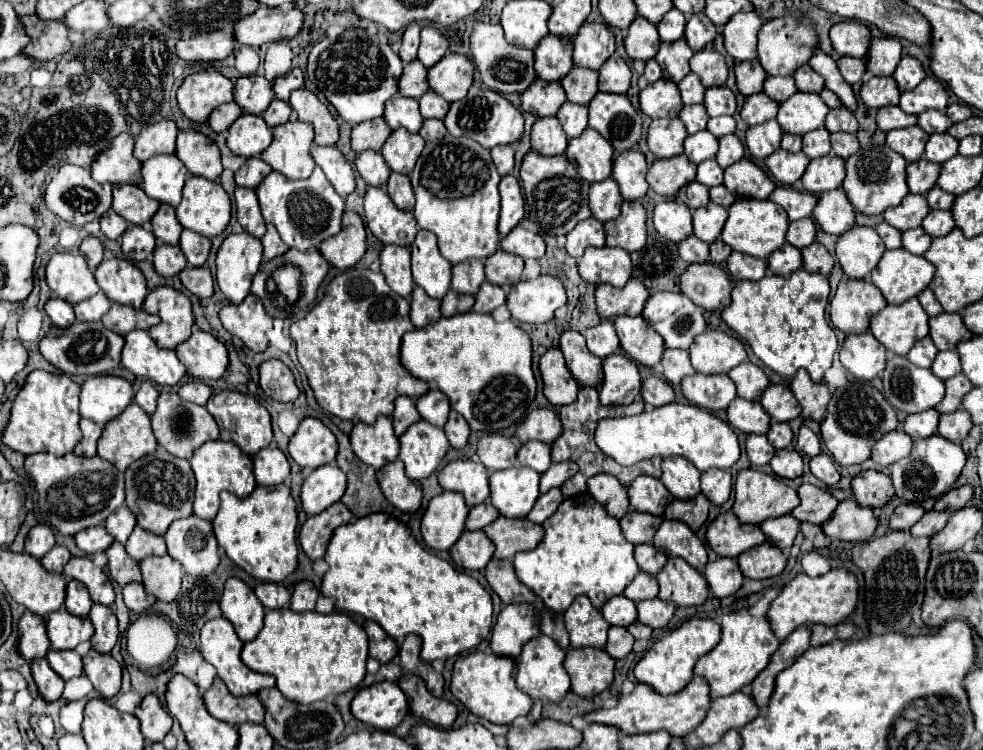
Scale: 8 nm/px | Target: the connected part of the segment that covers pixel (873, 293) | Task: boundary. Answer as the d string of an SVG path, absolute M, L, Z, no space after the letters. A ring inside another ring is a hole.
M867 278L839 282L839 288L831 300L829 318L835 328L845 334L863 334L869 330L873 314L887 306L883 294Z

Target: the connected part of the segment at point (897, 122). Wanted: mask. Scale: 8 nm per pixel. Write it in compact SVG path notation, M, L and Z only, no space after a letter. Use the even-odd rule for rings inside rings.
M899 106L879 108L879 112L877 112L877 126L883 132L895 130L895 128L907 128L907 126L915 126L915 124L917 124L917 116L905 114Z

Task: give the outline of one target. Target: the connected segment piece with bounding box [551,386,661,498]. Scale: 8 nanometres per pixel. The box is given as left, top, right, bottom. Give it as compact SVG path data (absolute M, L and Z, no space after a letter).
M579 388L579 396L573 404L567 404L567 406L561 406L559 408L559 418L561 418L561 424L563 424L563 432L559 436L559 440L551 446L551 460L557 464L557 462L565 462L565 460L571 460L579 466L579 472L567 480L563 486L561 486L561 492L563 492L563 498L573 498L573 496L579 496L585 492L587 488L587 480L591 476L597 476L597 474L611 474L615 476L621 484L625 484L625 488L639 476L639 474L647 474L647 476L653 476L653 478L659 478L661 476L661 458L649 458L649 460L643 460L643 462L637 462L633 466L621 466L617 462L613 462L609 456L605 456L597 444L595 444L595 428L597 428L597 422L603 420L603 418L609 418L609 416L633 416L633 414L641 414L645 410L645 402L641 398L637 398L633 404L629 406L601 406L599 402L599 394L597 394L597 388Z

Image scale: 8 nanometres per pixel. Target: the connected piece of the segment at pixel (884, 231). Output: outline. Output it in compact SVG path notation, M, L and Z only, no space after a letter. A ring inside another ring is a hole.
M881 222L875 230L877 230L877 234L883 238L883 242L885 242L885 246L887 246L889 250L901 246L901 232L899 232L897 228L893 228L891 224Z

